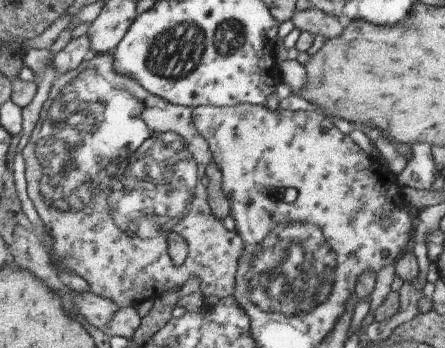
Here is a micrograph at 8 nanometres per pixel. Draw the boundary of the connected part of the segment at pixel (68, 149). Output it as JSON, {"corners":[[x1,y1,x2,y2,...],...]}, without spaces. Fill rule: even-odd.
{"corners":[[103,52,83,60,77,70,57,76,39,112,39,122,29,144,23,150,27,194,43,226,55,238,55,266,59,272,67,268,67,272,81,276,93,294,111,298,121,308,135,308,143,300,155,302,167,292,179,290,189,278,199,280,205,296,217,296,219,300,233,298,237,294,241,258,247,250,243,236,237,230,227,230,215,214,209,190,201,186,201,178,207,176,205,172,215,160,215,154,195,126,195,108,177,106,157,92,149,92,133,76,117,74,113,62,113,52],[169,232,177,232,189,244,183,266,175,266,169,256]]}

